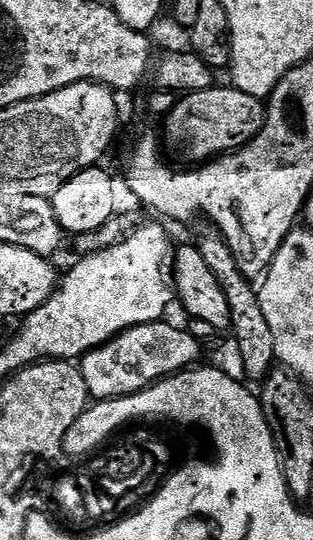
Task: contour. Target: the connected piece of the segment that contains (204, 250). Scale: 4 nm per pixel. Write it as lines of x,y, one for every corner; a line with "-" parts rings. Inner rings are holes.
209,232
196,242
200,256
204,256
204,264
212,268
212,276
226,291
228,308
230,309
230,330
232,338
239,342
244,356
244,372
250,382
261,383
270,375
276,366
276,344
272,340
272,328
268,328
268,320
264,320
264,308
260,308
258,290
251,279
244,277
236,264
236,256
230,245
223,240
221,234

